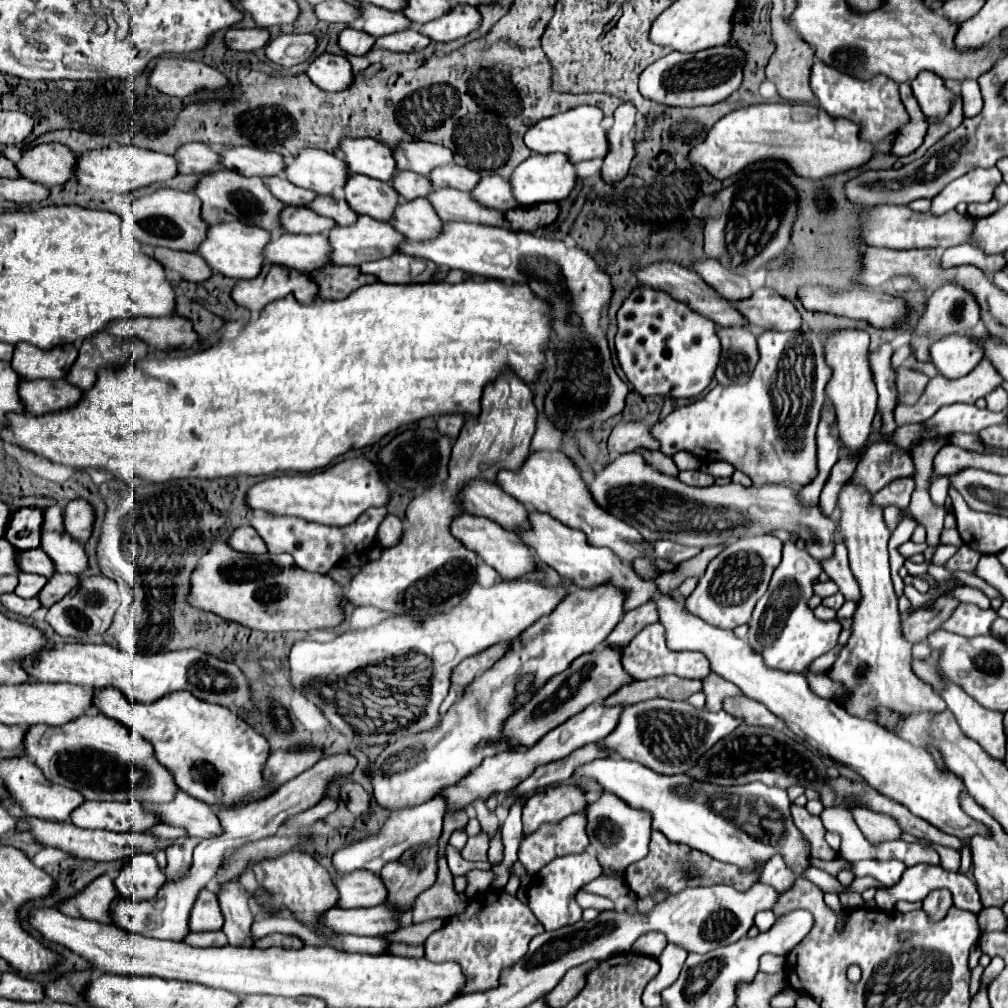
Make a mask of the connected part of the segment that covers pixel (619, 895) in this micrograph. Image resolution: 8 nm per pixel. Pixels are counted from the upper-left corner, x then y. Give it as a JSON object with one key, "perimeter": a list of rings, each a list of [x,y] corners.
{"perimeter":[[[596,878],[596,882],[590,882],[584,888],[594,892],[594,894],[608,896],[614,901],[616,910],[625,910],[628,886],[624,880],[620,880],[620,878]]]}

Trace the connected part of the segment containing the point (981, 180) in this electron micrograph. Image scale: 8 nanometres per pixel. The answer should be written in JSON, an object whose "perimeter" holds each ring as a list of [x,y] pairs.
{"perimeter":[[[976,168],[954,182],[950,182],[936,198],[932,198],[932,214],[944,214],[956,208],[960,202],[988,202],[994,196],[994,188],[1002,182],[1000,170],[994,168]]]}

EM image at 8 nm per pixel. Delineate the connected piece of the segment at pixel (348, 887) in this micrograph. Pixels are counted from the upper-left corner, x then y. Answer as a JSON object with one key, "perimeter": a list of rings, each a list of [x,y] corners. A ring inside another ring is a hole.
{"perimeter":[[[368,870],[336,876],[334,884],[340,894],[340,908],[370,908],[384,904],[388,898],[380,874],[368,874]]]}

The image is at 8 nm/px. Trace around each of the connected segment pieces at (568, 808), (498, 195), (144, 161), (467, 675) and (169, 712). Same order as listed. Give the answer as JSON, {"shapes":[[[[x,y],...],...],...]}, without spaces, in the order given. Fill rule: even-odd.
{"shapes":[[[[576,784],[548,786],[548,790],[540,790],[540,794],[530,796],[524,806],[524,836],[538,830],[538,826],[544,822],[560,822],[568,814],[584,810],[586,802],[584,788]]],[[[484,174],[478,186],[472,190],[472,196],[480,204],[500,212],[508,212],[520,206],[516,198],[512,198],[512,186],[508,186],[508,180],[500,178],[498,174]]],[[[116,146],[104,150],[92,150],[78,158],[76,162],[76,180],[92,190],[128,194],[138,188],[152,186],[156,182],[166,182],[178,174],[176,158],[152,150],[144,150],[138,146]]],[[[496,644],[496,646],[490,646],[488,650],[460,662],[456,668],[454,668],[454,674],[452,674],[452,684],[456,686],[468,686],[472,682],[472,678],[484,670],[488,670],[490,666],[494,666],[494,662],[498,662],[508,650],[508,644]]],[[[110,688],[94,692],[94,706],[100,710],[100,714],[106,714],[108,718],[122,722],[130,730],[136,730],[144,740],[148,740],[154,746],[158,762],[168,766],[180,790],[188,792],[190,796],[210,806],[232,806],[232,802],[240,802],[240,798],[260,800],[256,798],[256,794],[264,790],[264,762],[268,760],[270,754],[268,740],[262,734],[258,734],[252,726],[248,726],[244,718],[230,712],[228,708],[198,700],[190,692],[172,692],[156,700],[154,704],[138,704],[128,702],[128,698],[120,694],[120,690]]]]}

